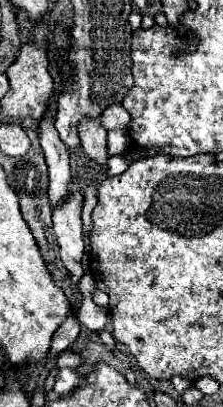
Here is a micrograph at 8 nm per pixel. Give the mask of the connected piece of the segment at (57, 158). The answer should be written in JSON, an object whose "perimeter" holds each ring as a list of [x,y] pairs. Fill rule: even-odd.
{"perimeter":[[[47,109],[43,121],[39,121],[39,141],[45,153],[45,161],[49,167],[49,201],[51,205],[59,205],[59,199],[63,199],[67,193],[67,185],[71,181],[71,155],[67,153],[67,147],[59,139],[55,127],[51,109]]]}

